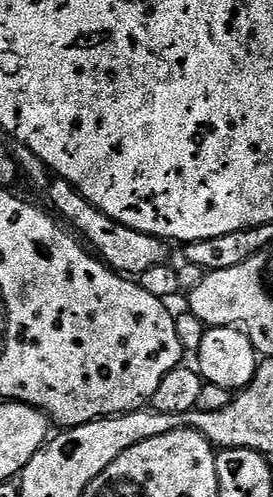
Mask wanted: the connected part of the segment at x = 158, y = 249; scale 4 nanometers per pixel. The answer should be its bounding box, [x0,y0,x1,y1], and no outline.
[48,178,170,277]

